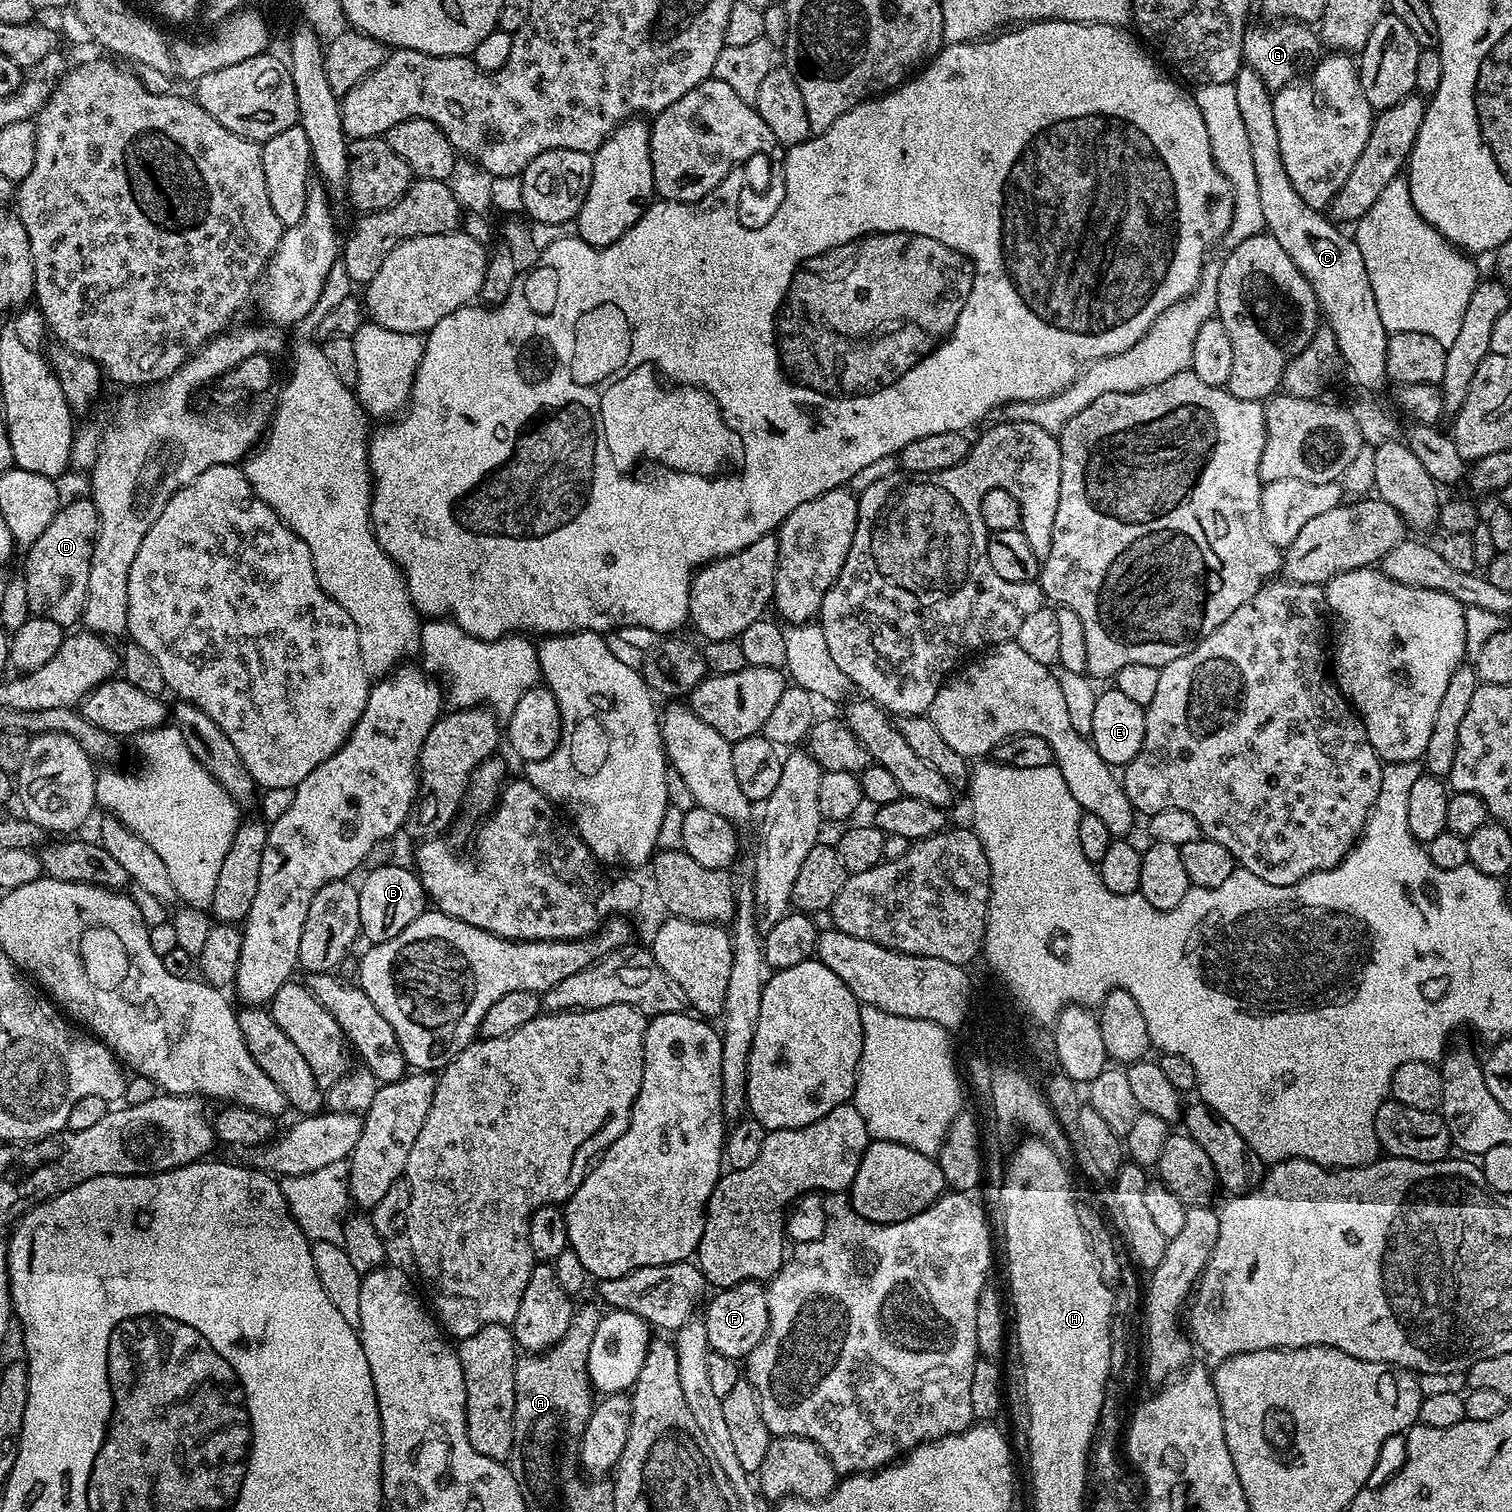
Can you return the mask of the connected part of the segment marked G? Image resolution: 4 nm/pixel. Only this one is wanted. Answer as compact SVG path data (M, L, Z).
M1285 19L1264 23L1268 24L1250 26L1244 32L1244 64L1252 68L1268 88L1279 90L1316 67L1322 56L1322 45L1319 35L1309 25Z

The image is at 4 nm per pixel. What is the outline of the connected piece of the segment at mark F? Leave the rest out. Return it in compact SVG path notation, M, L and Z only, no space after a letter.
M747 1280L733 1288L722 1288L715 1293L712 1301L707 1301L702 1312L702 1319L706 1326L706 1338L710 1342L712 1351L726 1354L726 1358L743 1361L766 1338L768 1323L770 1322L770 1306L768 1305L768 1290L763 1283Z

